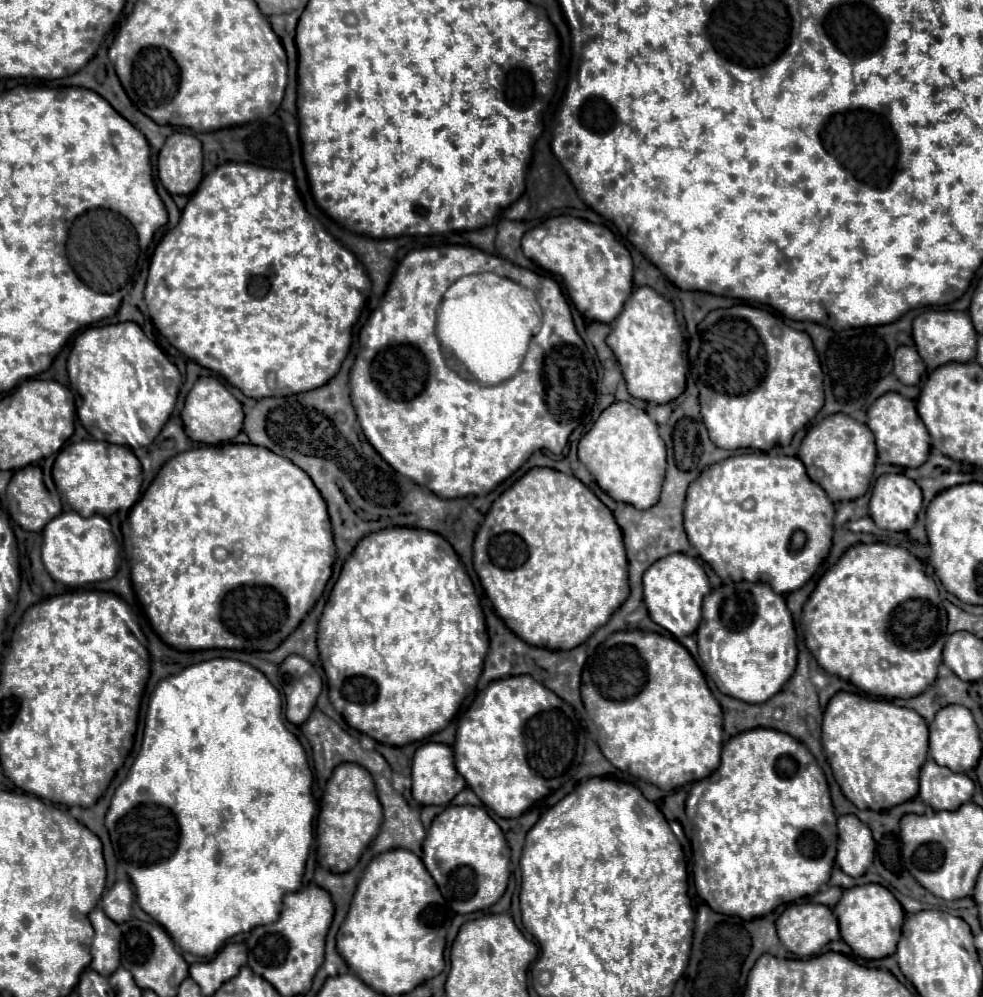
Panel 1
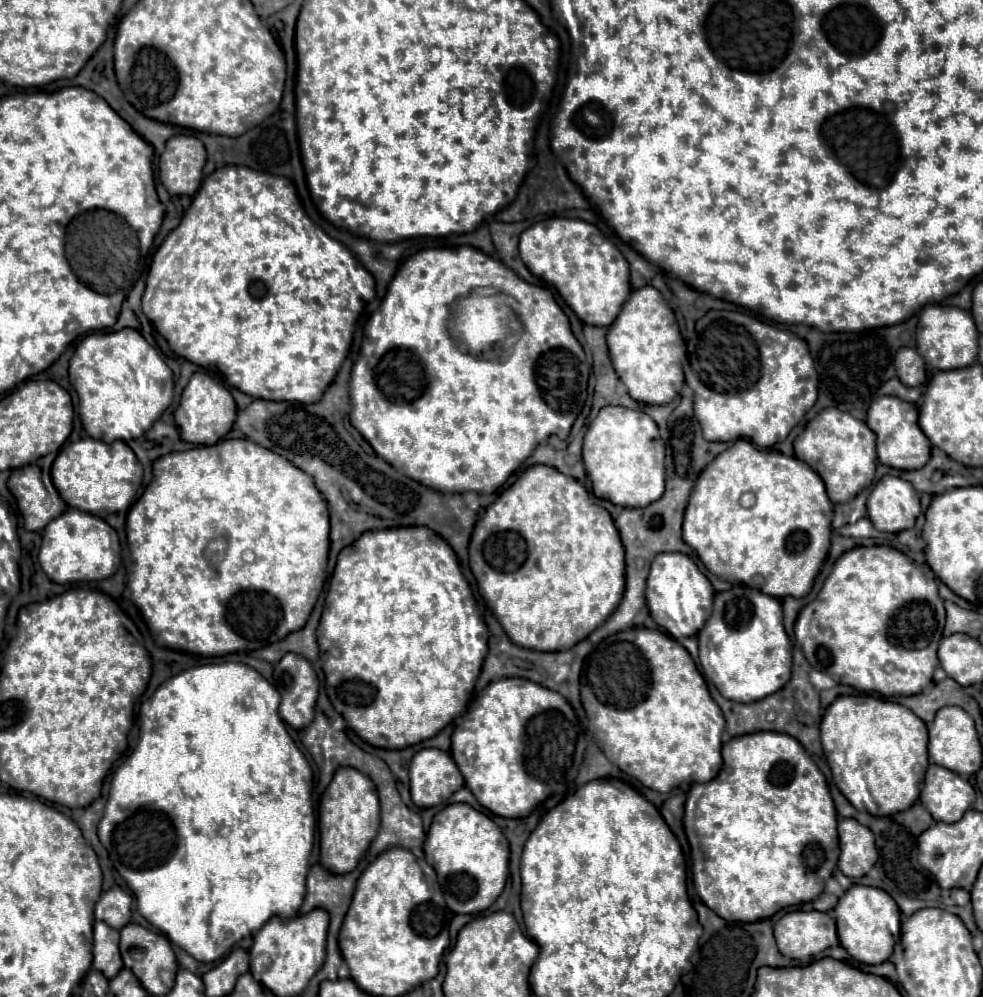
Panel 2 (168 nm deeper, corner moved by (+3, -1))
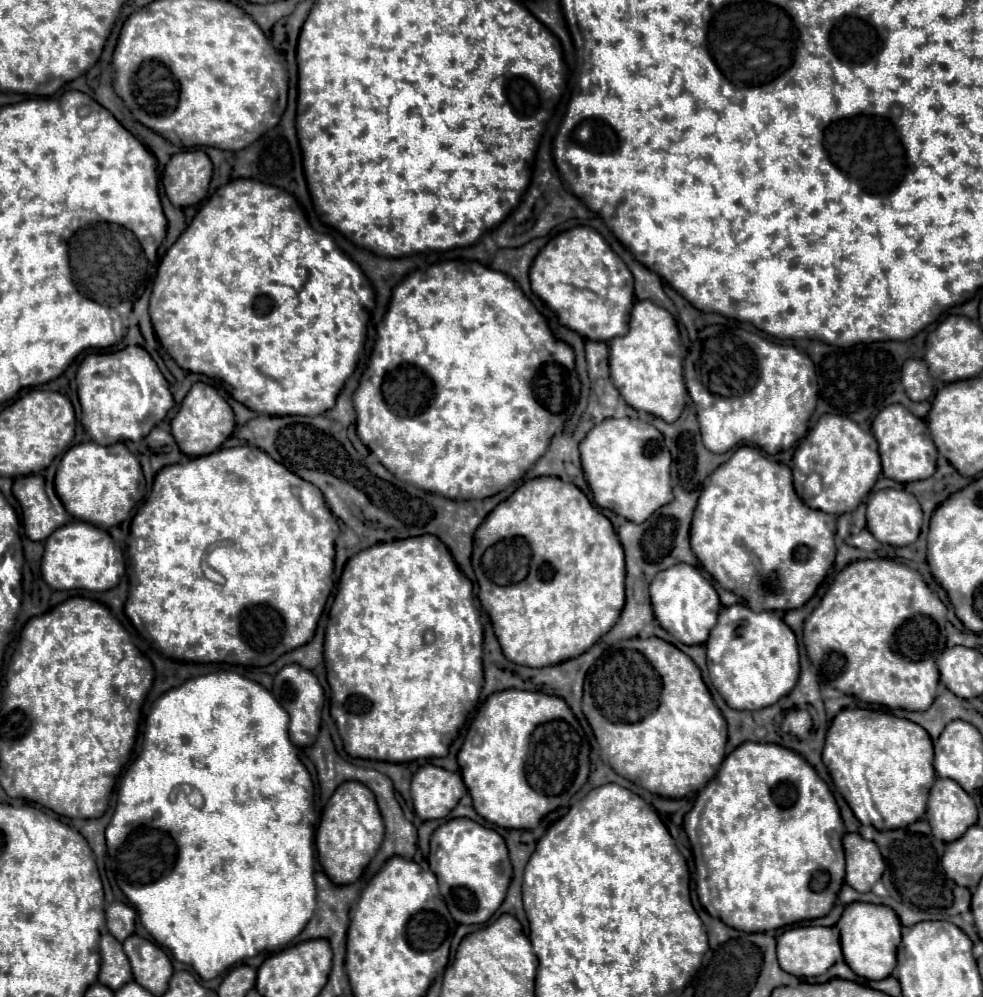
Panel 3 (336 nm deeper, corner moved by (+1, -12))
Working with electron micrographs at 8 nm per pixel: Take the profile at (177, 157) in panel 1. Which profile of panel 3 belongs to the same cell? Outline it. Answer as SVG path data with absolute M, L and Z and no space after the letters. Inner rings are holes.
M186 150L170 158L162 184L174 206L196 206L208 194L212 162L204 150Z

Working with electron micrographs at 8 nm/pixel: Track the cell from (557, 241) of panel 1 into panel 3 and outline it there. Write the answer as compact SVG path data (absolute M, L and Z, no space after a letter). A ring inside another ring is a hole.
M576 226L554 236L534 258L530 266L530 284L534 294L538 294L560 318L560 324L576 330L586 340L602 340L624 336L628 332L630 310L634 306L634 278L628 266L610 250L606 240L588 226Z

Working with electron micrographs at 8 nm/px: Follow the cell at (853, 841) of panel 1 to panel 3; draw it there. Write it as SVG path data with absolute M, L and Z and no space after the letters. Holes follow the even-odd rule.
M844 834L846 884L858 892L870 892L884 872L884 860L878 846L860 834Z

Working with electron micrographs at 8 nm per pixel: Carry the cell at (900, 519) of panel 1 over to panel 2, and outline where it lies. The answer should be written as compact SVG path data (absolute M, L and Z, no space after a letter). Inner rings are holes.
M884 475L872 489L866 501L868 519L878 531L900 533L912 529L920 515L920 499L916 489L892 475Z

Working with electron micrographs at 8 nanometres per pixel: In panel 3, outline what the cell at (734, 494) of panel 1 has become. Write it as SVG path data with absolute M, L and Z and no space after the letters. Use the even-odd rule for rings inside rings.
M740 446L734 456L704 480L690 528L690 546L702 568L726 590L742 596L756 612L786 612L802 608L826 578L836 558L836 516L802 502L792 484L792 470L772 461L758 448Z

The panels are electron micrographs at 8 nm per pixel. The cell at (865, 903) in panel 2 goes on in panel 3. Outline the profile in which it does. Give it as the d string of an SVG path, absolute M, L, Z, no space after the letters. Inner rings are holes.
M852 902L844 908L836 928L840 932L844 960L858 976L866 980L884 980L892 974L896 966L896 948L902 938L902 925L892 908L866 902Z

